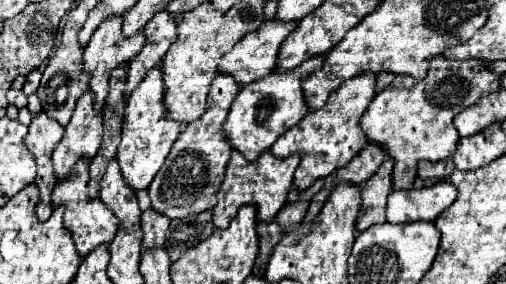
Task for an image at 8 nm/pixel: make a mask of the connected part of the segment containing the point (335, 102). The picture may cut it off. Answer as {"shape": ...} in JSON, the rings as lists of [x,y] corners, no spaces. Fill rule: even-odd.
{"shape":[[[359,74],[357,78],[351,78],[341,86],[341,90],[335,90],[329,96],[329,102],[321,110],[311,110],[293,126],[293,130],[287,130],[273,146],[271,152],[279,158],[291,156],[295,152],[301,154],[301,164],[295,172],[295,186],[305,190],[315,182],[317,178],[329,176],[335,168],[345,166],[361,148],[367,146],[367,138],[359,126],[359,120],[363,112],[367,110],[369,102],[375,98],[375,74]]]}

